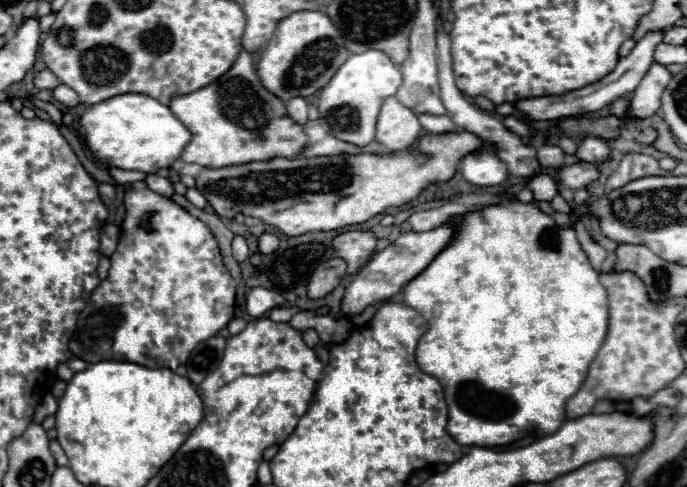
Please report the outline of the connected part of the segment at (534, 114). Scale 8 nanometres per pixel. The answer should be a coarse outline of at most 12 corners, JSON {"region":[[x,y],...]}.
{"region":[[648,32],[596,84],[520,100],[520,116],[560,120],[600,112],[636,90],[662,32]]}

